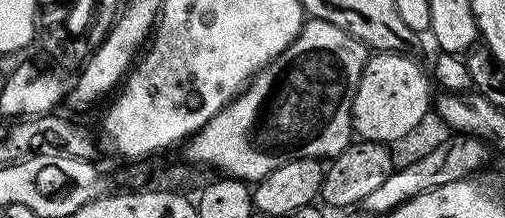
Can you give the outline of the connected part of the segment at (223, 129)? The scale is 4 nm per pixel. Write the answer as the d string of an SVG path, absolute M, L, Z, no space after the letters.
M309 18L300 28L298 37L286 50L278 53L261 71L256 72L243 91L235 95L201 131L196 131L183 144L189 164L213 167L225 176L245 181L265 179L270 172L295 159L331 161L354 142L352 102L364 67L370 58L370 48L330 21Z

